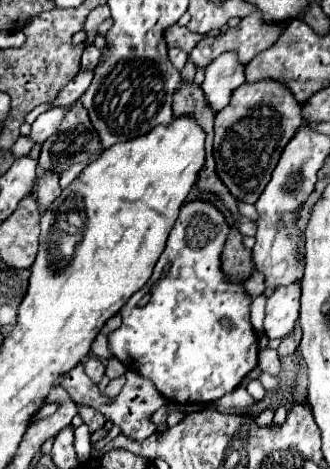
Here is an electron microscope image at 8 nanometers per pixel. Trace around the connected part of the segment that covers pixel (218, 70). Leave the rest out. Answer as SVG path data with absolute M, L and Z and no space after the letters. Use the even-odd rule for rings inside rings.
M229 51L211 61L211 65L207 65L201 89L205 91L209 105L221 111L229 103L231 91L243 85L243 81L245 81L245 65L239 61L235 51Z

